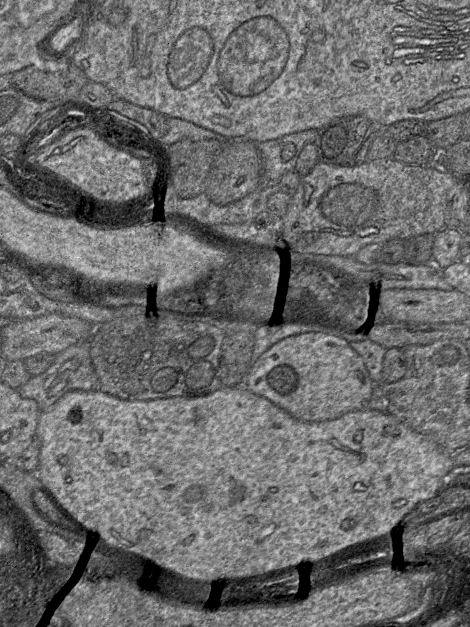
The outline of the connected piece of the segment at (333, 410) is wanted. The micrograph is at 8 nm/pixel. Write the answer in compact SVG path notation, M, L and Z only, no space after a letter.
M308 332L285 338L262 354L253 365L243 387L268 399L297 420L322 422L367 409L374 385L362 357L346 340L322 332Z

